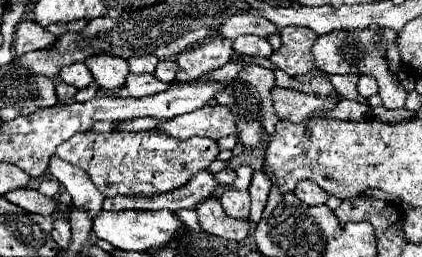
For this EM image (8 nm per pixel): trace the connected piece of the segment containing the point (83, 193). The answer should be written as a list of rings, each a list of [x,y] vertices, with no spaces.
[[[52,157],[48,171],[62,183],[66,193],[70,193],[72,205],[86,205],[86,207],[90,207],[92,215],[98,215],[102,211],[104,195],[96,189],[96,185],[92,183],[92,179],[88,177],[88,173],[84,169],[72,165],[60,157]]]

